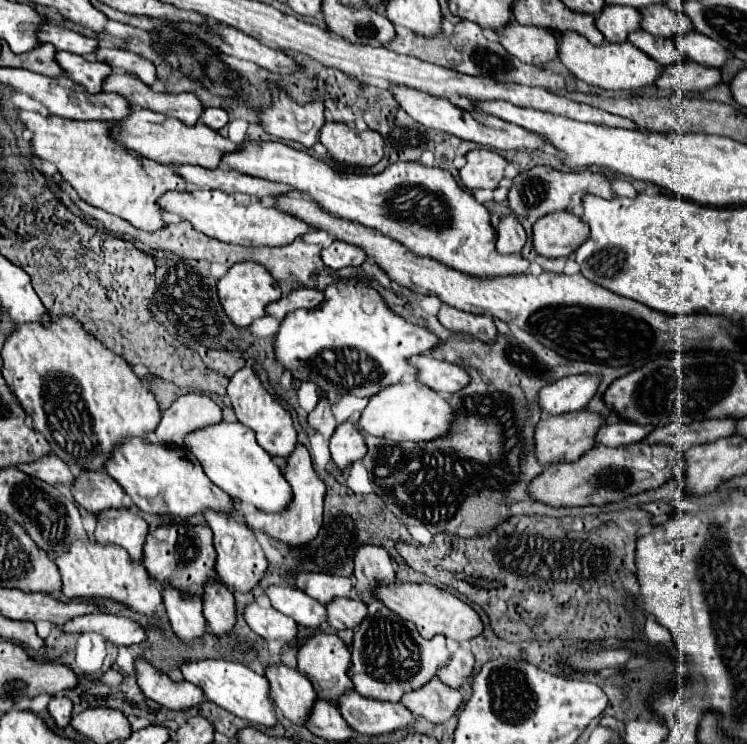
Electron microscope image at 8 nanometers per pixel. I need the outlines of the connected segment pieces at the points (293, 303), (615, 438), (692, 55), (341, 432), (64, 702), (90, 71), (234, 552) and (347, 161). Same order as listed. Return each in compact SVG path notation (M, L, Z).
M300 288L294 290L290 296L280 298L278 302L272 302L266 312L278 320L284 320L286 314L298 310L298 308L316 308L322 302L322 290L316 288Z
M612 422L606 424L604 428L600 428L598 436L596 436L596 444L606 444L606 446L624 446L624 444L632 444L632 442L640 442L644 440L650 432L654 430L654 426L644 426L644 424L630 424L630 422Z
M696 30L680 34L676 38L676 48L690 60L694 60L698 64L706 64L710 68L720 68L726 62L726 48L720 42L700 34Z
M342 422L330 438L332 460L340 470L348 468L352 462L366 456L366 440L364 434L352 422Z
M54 696L48 704L48 712L58 728L64 728L72 718L72 702L66 696Z
M58 52L56 54L58 64L64 68L64 72L80 82L82 86L86 86L88 92L102 92L102 84L106 80L106 76L110 76L112 68L106 62L98 62L98 60L86 60L84 56L78 54L70 54L70 52Z
M204 512L204 518L210 530L214 532L214 548L218 552L216 558L218 578L234 592L252 590L268 568L268 560L254 536L254 530L248 528L244 522L238 522L234 516L226 516L224 512Z
M324 122L322 132L320 132L320 142L328 148L332 158L342 166L370 168L384 158L384 140L382 140L382 136L378 136L378 132L374 132L374 130L358 132L356 128L348 128L348 124L344 124L344 122Z

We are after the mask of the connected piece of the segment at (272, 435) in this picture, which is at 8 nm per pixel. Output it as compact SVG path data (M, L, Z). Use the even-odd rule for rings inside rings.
M242 368L230 378L228 396L230 396L230 404L232 404L238 420L256 432L258 444L268 454L286 458L296 448L296 428L292 424L290 412L266 390L266 386L262 384L262 380L258 378L258 374L252 368Z

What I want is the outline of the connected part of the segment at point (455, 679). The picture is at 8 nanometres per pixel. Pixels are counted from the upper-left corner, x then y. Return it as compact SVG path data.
M458 648L444 664L444 668L438 668L438 678L452 688L460 688L462 682L470 678L472 668L474 668L472 652L468 648Z

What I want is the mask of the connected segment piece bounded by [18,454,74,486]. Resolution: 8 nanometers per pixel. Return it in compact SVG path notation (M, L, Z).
M46 454L34 462L26 462L26 464L20 464L18 466L22 472L30 474L30 476L36 476L48 484L56 484L56 482L62 482L66 486L72 484L74 476L70 472L70 468L56 456L56 454Z

